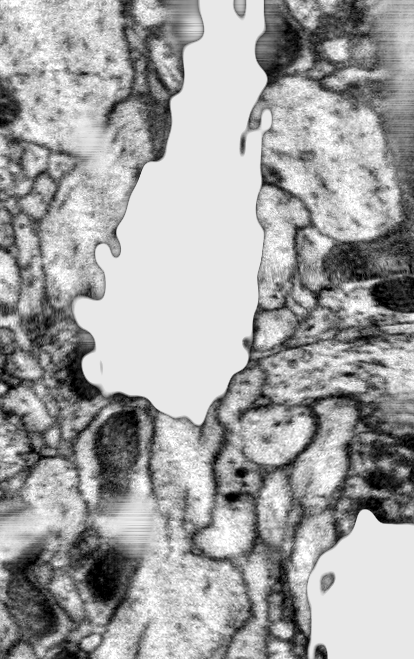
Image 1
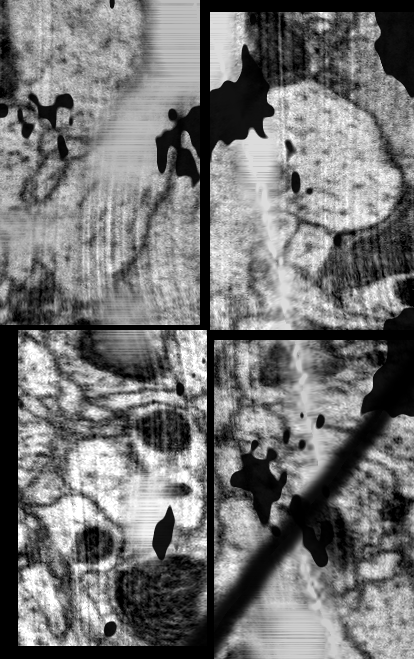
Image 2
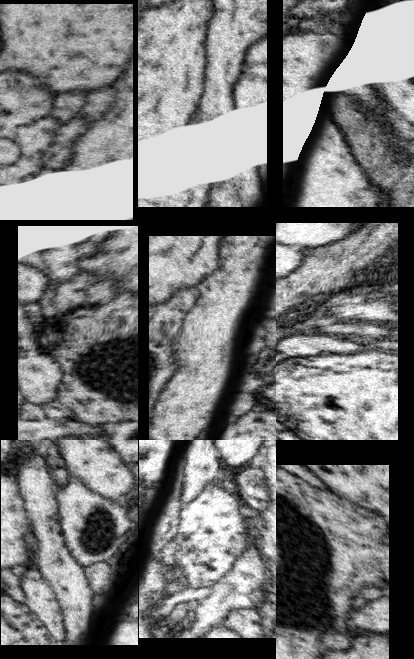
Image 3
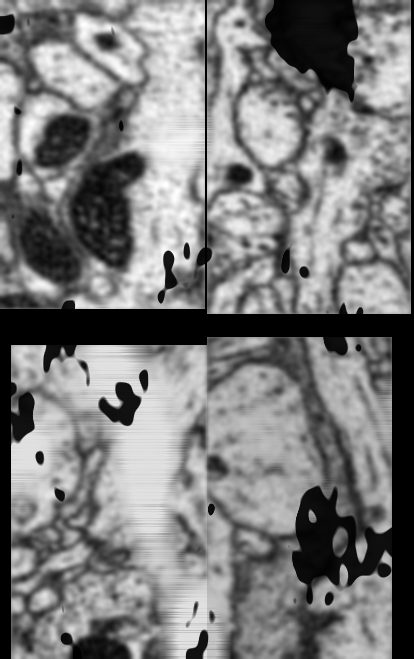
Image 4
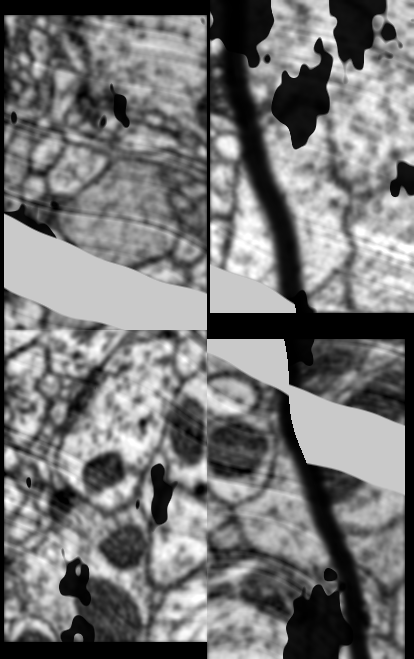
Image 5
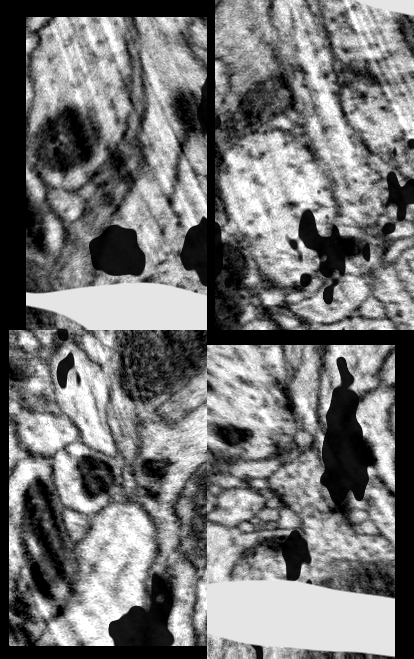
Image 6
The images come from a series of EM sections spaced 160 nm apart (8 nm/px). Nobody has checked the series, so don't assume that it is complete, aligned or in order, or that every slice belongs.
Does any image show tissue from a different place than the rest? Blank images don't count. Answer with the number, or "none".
5

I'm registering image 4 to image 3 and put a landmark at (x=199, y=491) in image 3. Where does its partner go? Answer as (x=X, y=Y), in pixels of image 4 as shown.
(x=227, y=172)

